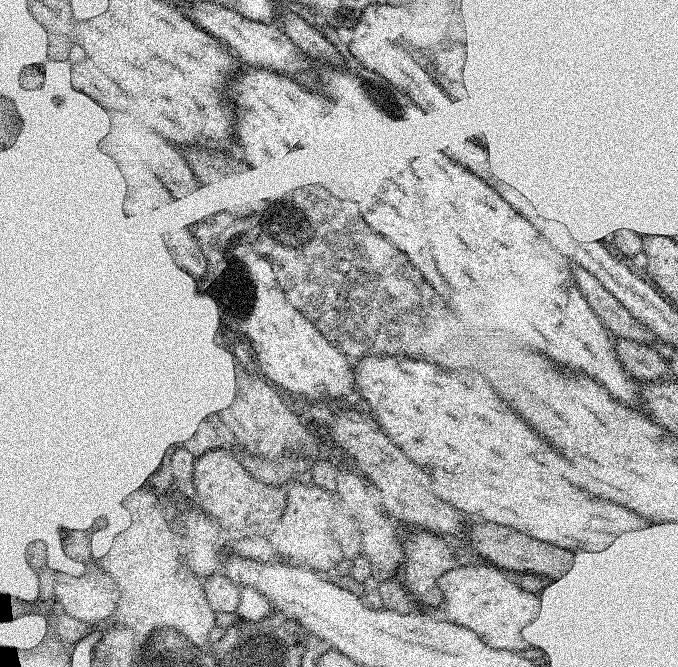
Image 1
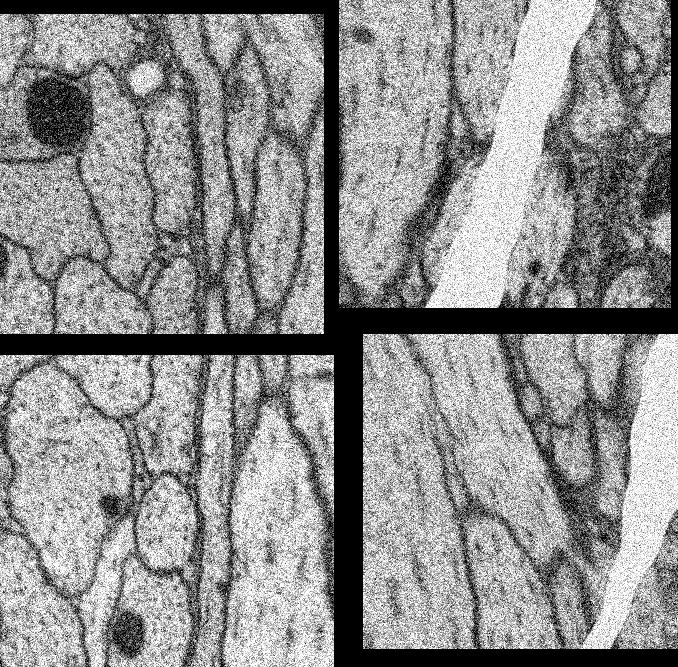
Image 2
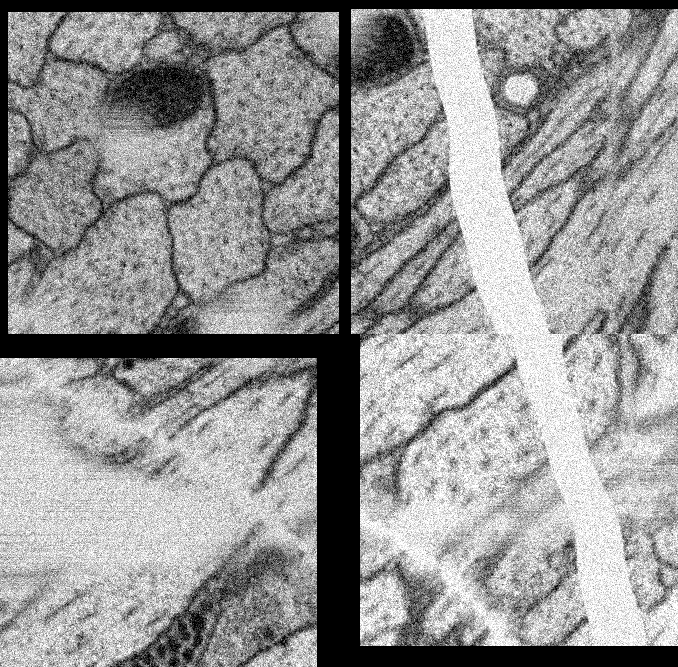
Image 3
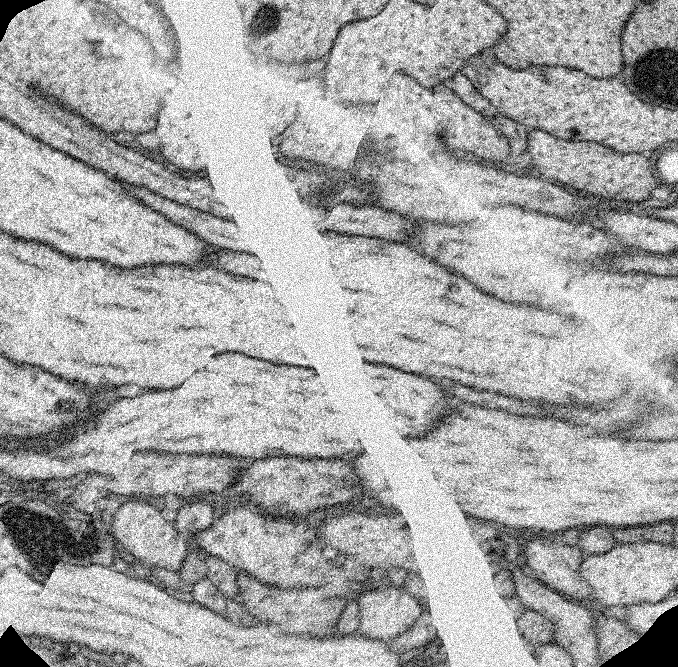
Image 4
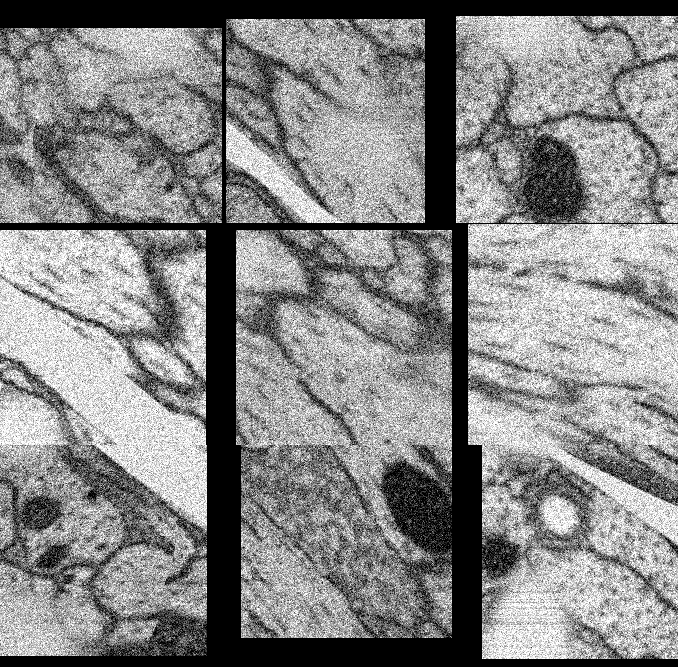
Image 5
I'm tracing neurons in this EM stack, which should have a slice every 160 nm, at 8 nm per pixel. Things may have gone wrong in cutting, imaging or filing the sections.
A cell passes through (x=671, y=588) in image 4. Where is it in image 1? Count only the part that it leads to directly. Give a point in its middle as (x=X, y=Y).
(x=509, y=621)

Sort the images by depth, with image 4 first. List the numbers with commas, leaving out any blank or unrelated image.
4, 2, 3, 5, 1

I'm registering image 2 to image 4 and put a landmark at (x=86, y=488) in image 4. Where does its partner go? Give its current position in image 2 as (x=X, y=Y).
(x=601, y=159)

